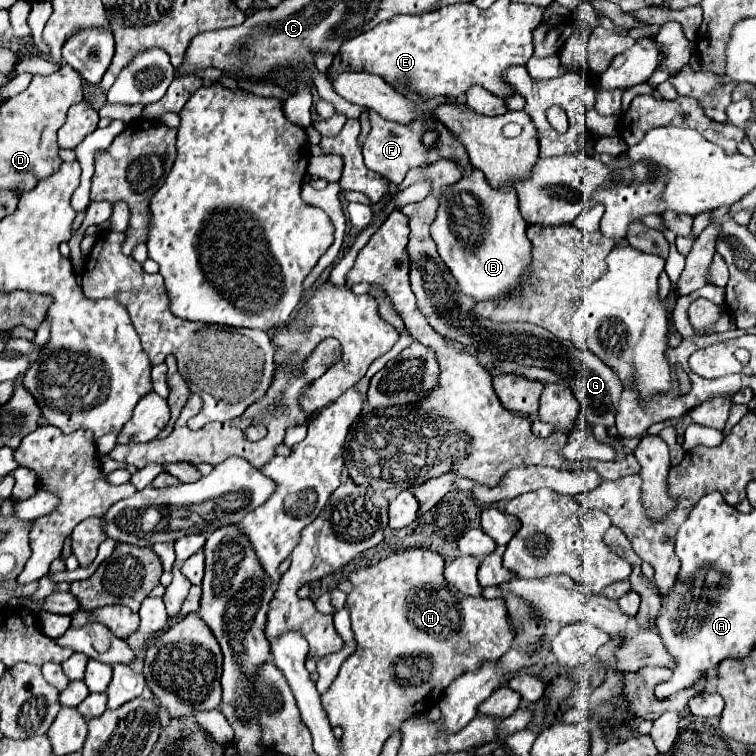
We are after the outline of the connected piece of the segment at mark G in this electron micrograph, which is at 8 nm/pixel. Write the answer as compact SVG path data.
M429 195L419 203L405 205L401 211L409 217L409 245L407 255L411 261L409 267L409 279L411 289L417 297L417 309L423 313L423 317L429 321L429 325L443 337L457 339L467 347L475 347L479 351L489 351L501 361L515 361L517 365L531 365L531 367L543 367L561 377L561 381L567 381L571 385L571 391L575 393L581 413L579 413L579 425L605 425L611 427L615 423L615 409L619 407L623 385L619 383L619 377L599 359L587 359L583 351L575 349L569 341L563 341L551 333L547 333L543 327L531 325L531 323L491 323L491 321L477 321L469 311L473 307L471 299L465 295L459 295L457 283L449 271L449 267L443 263L443 259L437 253L437 245L431 239L429 227L435 221L439 201L437 197Z

